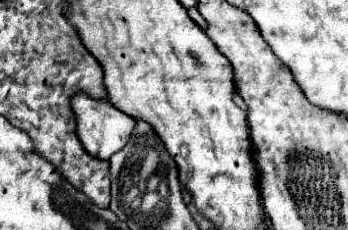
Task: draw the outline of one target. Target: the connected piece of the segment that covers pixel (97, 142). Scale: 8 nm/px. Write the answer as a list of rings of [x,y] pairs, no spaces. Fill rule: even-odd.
[[[78,94],[72,100],[72,110],[76,114],[76,122],[78,122],[78,138],[84,146],[84,150],[100,160],[108,160],[114,152],[118,152],[122,146],[126,146],[126,142],[130,140],[130,134],[134,130],[134,118],[130,118],[128,114],[124,114],[122,110],[114,108],[108,100],[92,100],[86,94]]]

